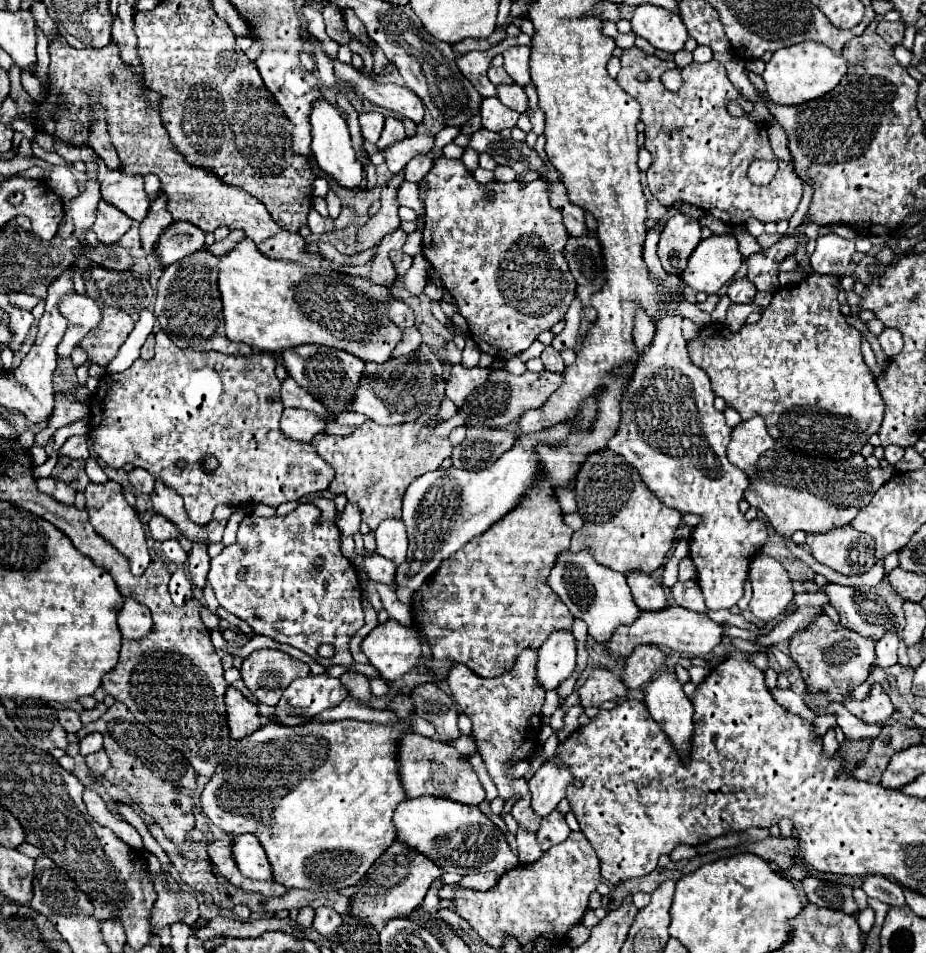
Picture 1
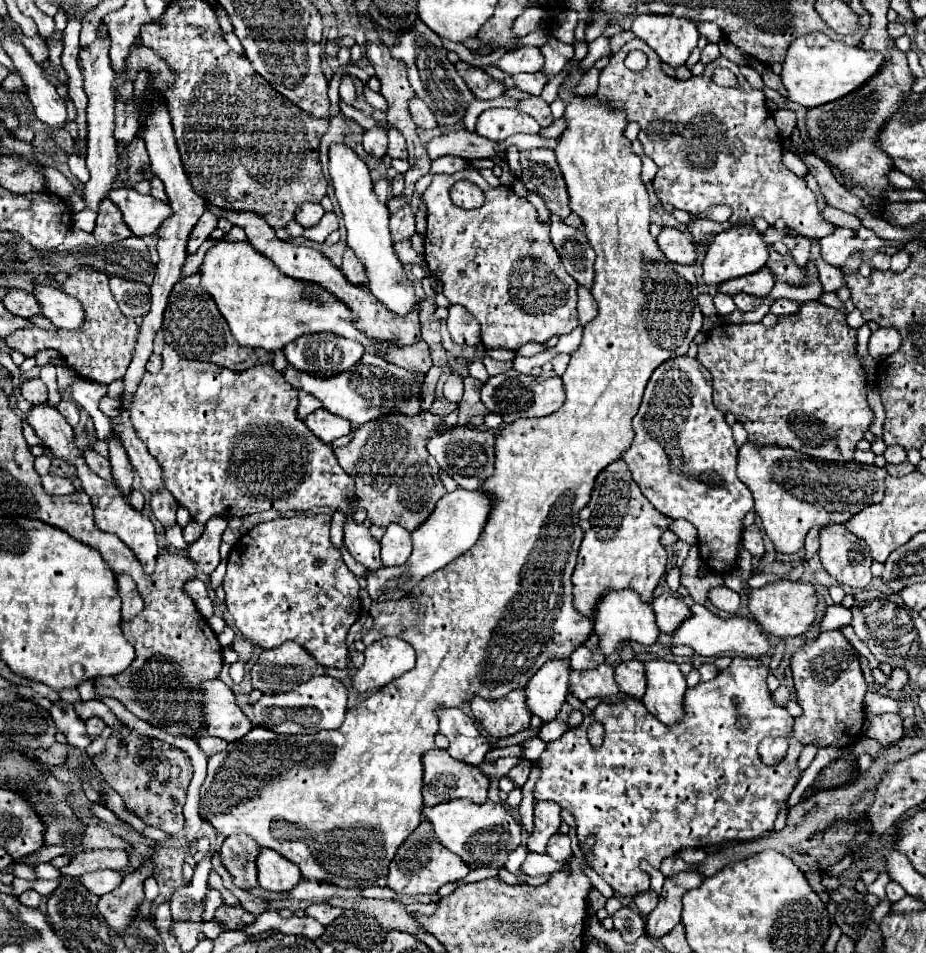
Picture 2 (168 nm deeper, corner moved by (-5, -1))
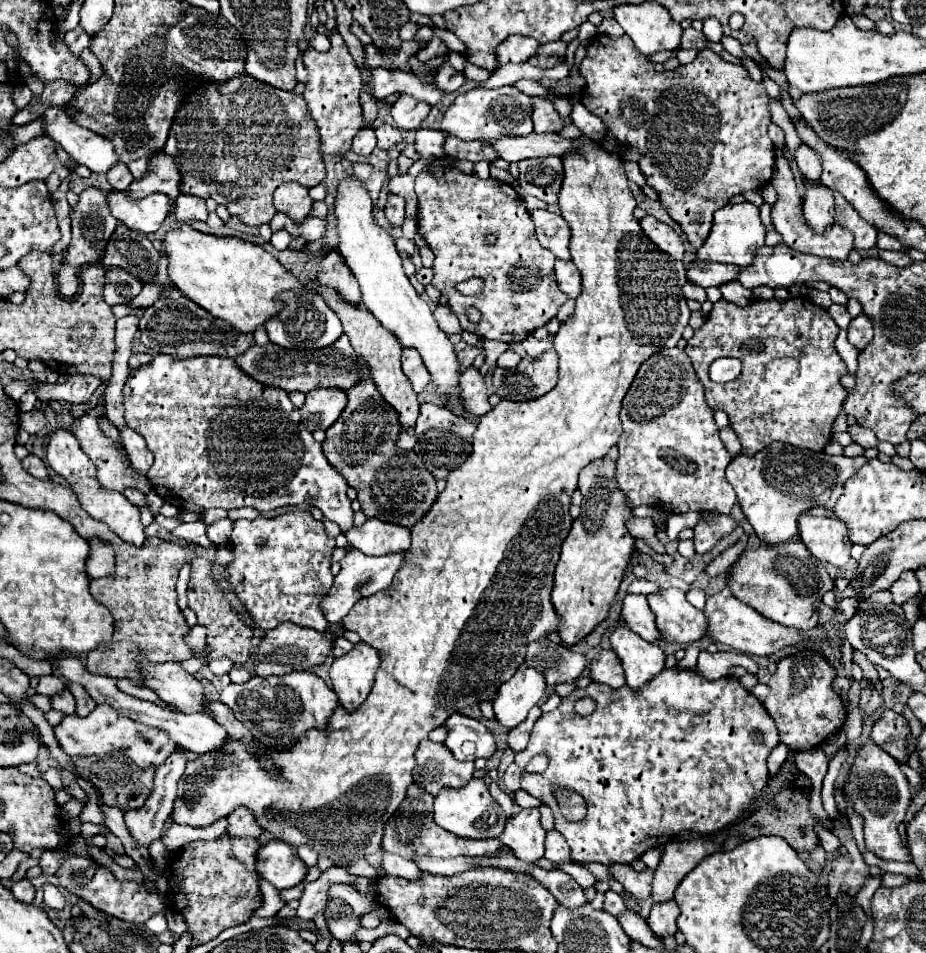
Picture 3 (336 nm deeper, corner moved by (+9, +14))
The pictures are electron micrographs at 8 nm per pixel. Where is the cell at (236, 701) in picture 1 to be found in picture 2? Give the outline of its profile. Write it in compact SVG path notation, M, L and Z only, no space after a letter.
M220 678L202 684L202 690L206 692L204 726L210 736L234 742L254 728L248 716L236 704L234 692Z

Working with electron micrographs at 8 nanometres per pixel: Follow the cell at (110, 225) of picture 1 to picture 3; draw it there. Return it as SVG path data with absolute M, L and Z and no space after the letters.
M92 187L80 193L78 205L70 209L70 219L72 219L72 241L68 251L64 253L64 263L60 265L60 271L56 275L58 293L60 297L66 297L66 299L72 299L78 293L78 285L80 285L78 273L84 269L84 265L100 265L108 239L118 227L118 219L108 209L106 195L100 189L92 189Z

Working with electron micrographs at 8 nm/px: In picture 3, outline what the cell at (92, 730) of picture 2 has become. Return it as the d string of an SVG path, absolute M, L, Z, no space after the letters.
M68 689L52 695L50 703L52 703L52 709L58 709L58 711L62 711L66 715L76 713L76 701L74 701L74 697L72 697L72 693Z

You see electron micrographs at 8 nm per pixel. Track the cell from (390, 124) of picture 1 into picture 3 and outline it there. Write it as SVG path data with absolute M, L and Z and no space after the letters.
M382 125L376 129L376 137L378 137L378 149L392 149L398 143L402 143L402 133L400 129L392 127L392 125Z

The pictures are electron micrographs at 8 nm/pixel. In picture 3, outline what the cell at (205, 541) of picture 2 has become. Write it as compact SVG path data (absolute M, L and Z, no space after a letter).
M204 521L180 523L172 533L176 537L180 537L180 539L190 541L190 543L196 543L196 545L202 545L202 547L210 547L210 541L206 537L206 525L204 525Z

